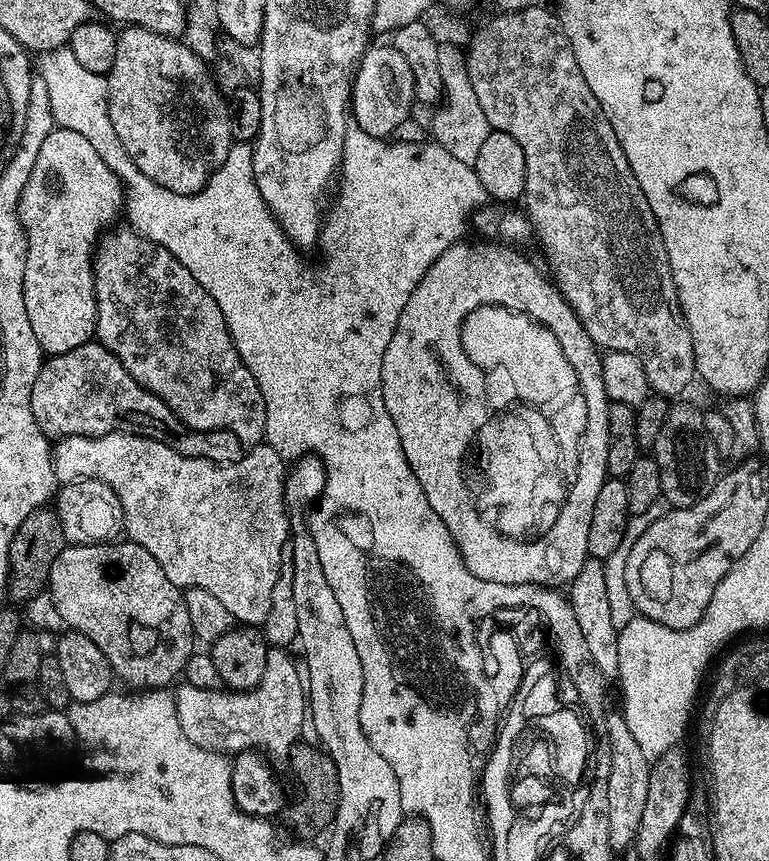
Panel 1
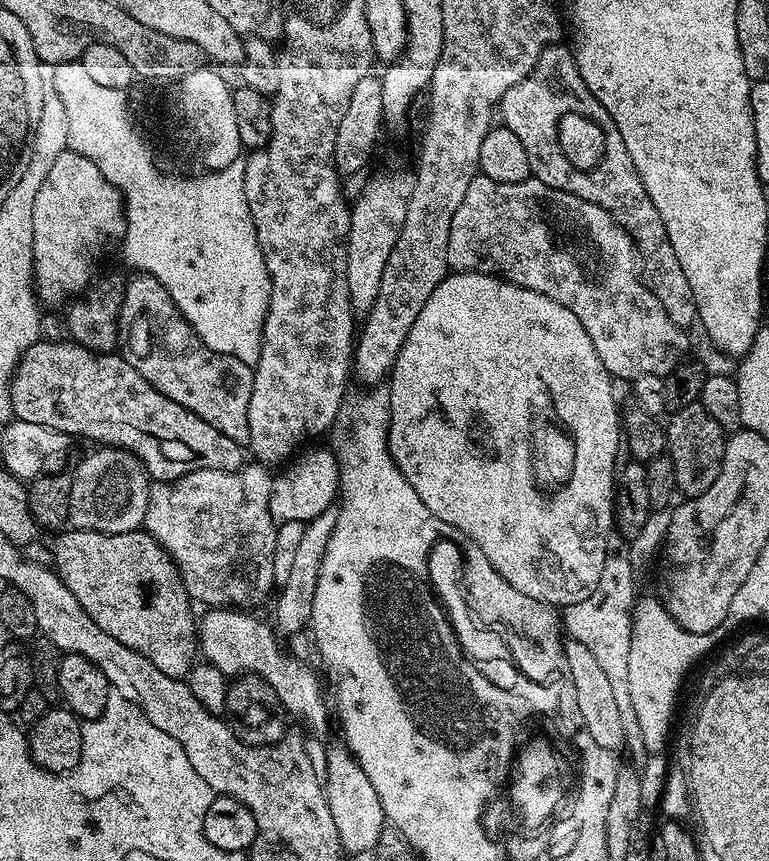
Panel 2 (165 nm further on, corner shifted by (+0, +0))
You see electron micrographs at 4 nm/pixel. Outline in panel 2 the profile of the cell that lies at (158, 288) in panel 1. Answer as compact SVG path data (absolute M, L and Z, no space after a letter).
M147 274L133 277L132 281L129 279L125 283L120 315L116 318L119 355L134 366L154 390L198 414L202 422L210 422L210 426L222 430L226 438L234 438L234 442L241 446L247 445L253 365L227 352L207 348L184 320L178 306L174 306L162 282Z

